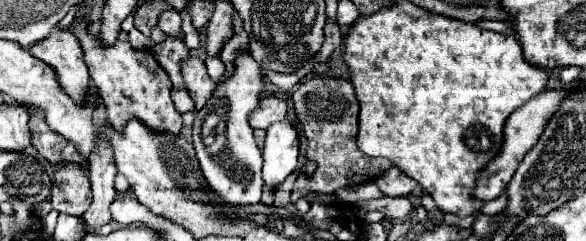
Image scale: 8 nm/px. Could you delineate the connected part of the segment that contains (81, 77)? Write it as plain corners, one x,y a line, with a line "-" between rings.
66,30
46,36
44,40
32,44
28,52
56,70
64,92
68,92
76,102
84,102
86,90
90,88
90,74
82,58
80,42
72,32

